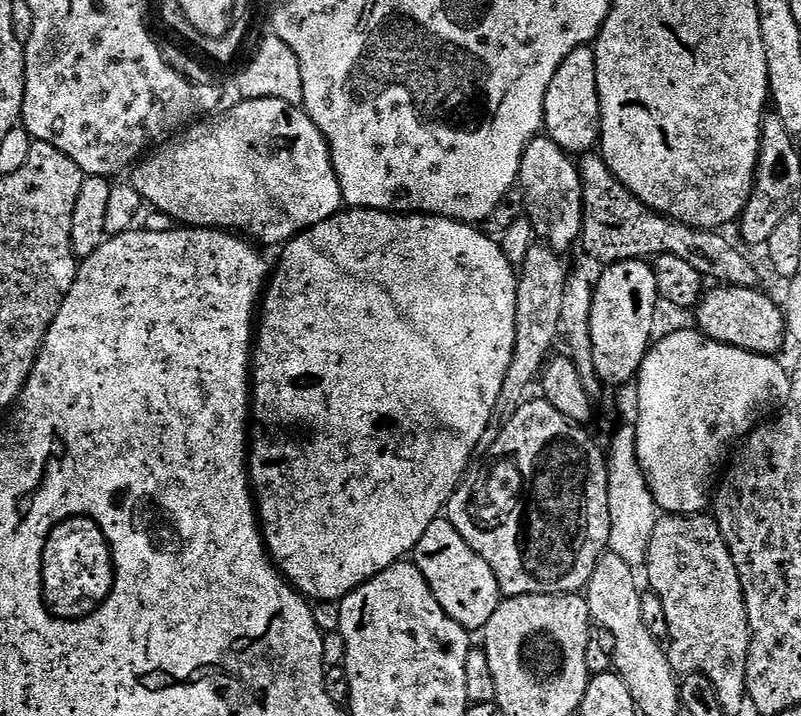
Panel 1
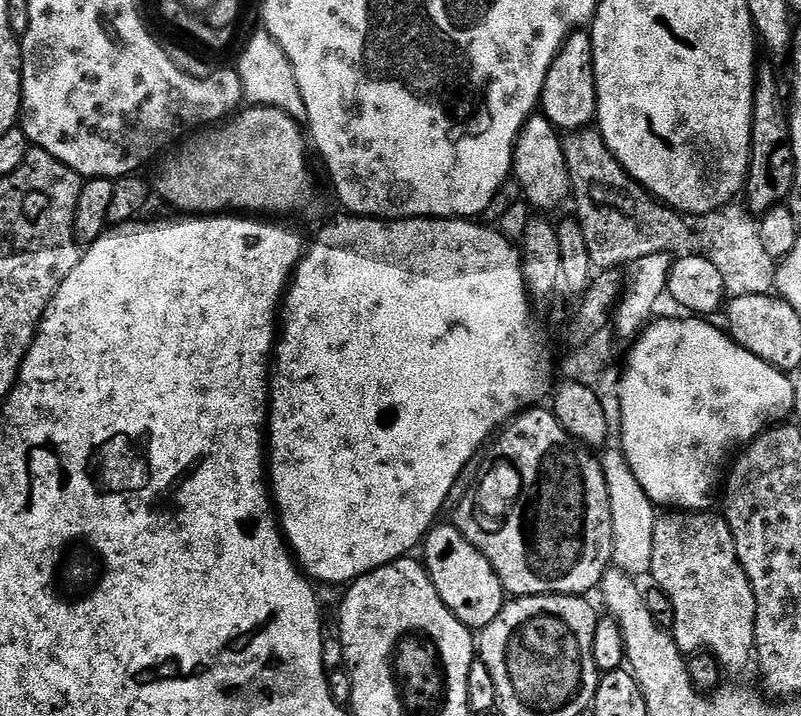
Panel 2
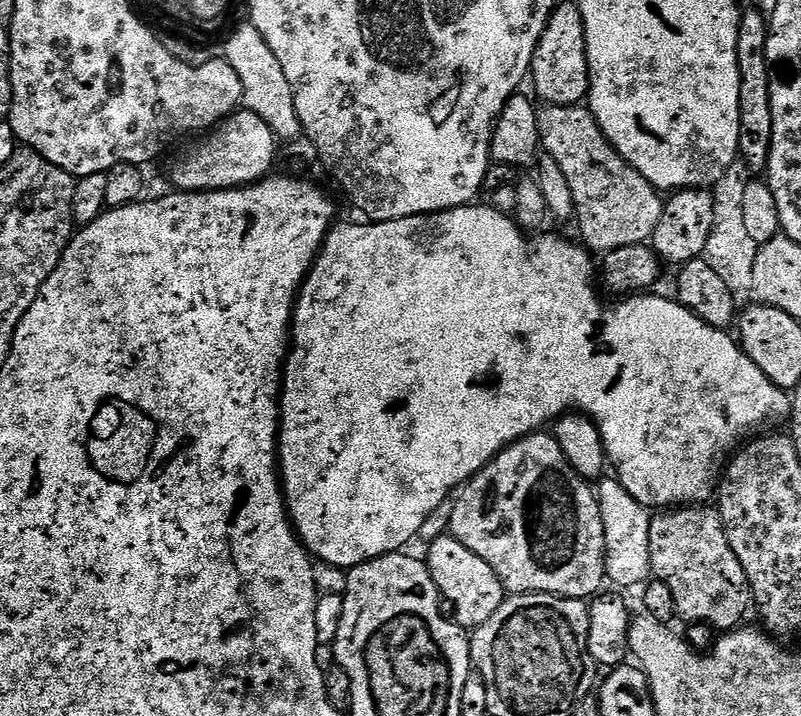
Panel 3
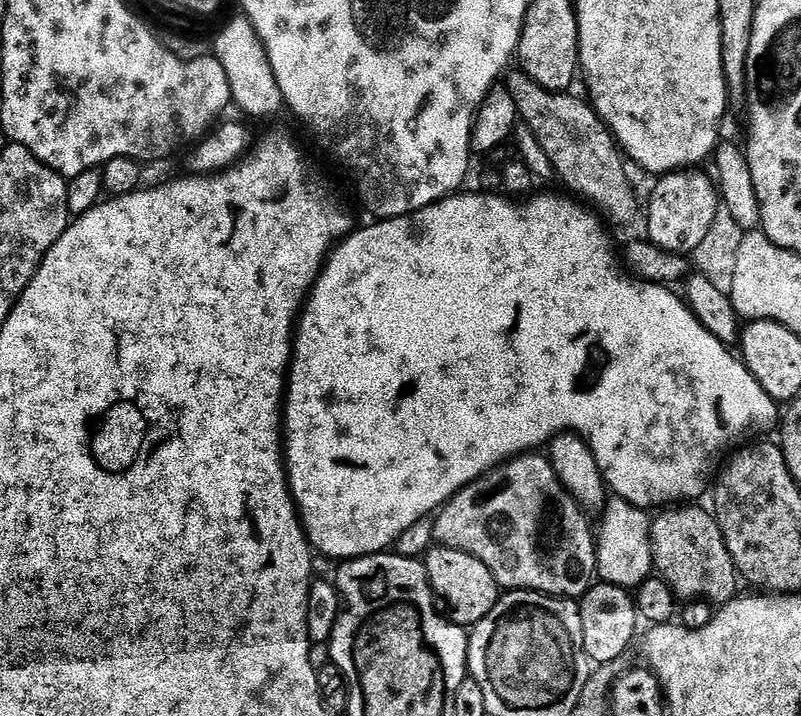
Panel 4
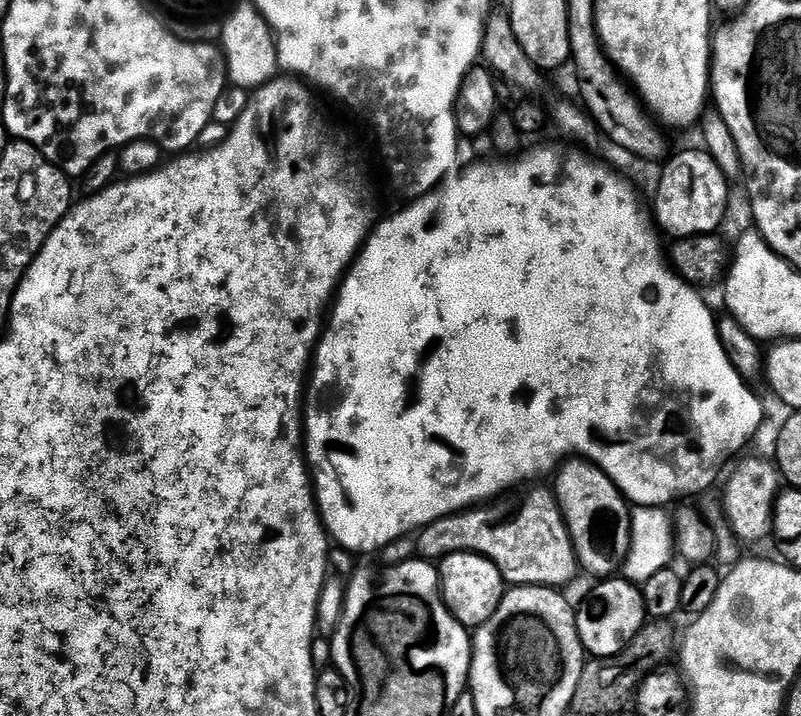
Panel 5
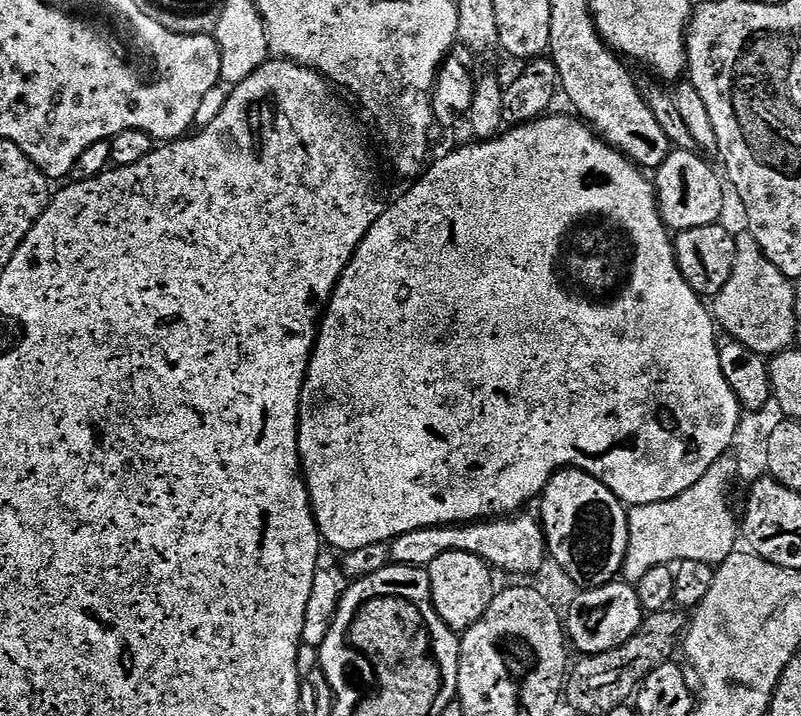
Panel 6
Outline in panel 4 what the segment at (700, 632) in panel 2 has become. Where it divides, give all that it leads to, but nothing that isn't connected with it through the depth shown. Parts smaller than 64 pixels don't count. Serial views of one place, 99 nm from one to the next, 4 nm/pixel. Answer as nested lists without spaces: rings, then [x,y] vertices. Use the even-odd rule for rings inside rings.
[[[668,506],[651,521],[652,559],[657,573],[675,590],[677,597],[707,598],[712,602],[727,602],[737,595],[736,580],[738,573],[730,550],[724,541],[724,535],[715,515],[700,506]]]

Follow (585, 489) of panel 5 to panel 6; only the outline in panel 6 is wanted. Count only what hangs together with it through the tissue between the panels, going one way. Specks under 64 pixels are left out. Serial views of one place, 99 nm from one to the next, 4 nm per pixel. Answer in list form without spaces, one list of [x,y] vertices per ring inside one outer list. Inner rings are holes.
[[[562,468],[559,472],[555,472],[549,478],[548,484],[545,486],[542,495],[539,497],[540,512],[538,511],[538,519],[544,529],[544,536],[548,545],[548,551],[554,564],[560,567],[576,582],[581,589],[601,588],[607,584],[613,583],[623,573],[624,562],[628,559],[628,508],[623,500],[619,500],[613,492],[609,490],[602,481],[594,478],[589,472],[583,472],[580,468]]]

